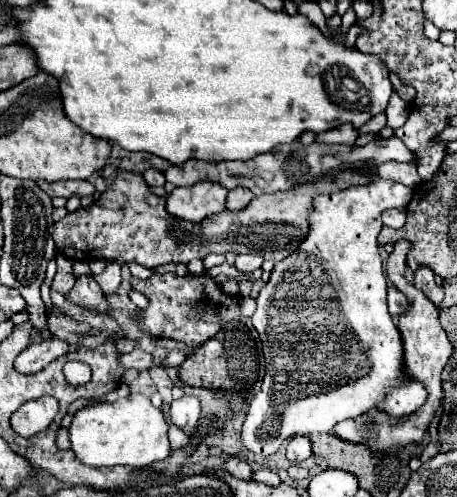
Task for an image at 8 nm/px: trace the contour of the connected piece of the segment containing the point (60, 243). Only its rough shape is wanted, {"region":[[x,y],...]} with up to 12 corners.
{"region":[[344,170],[246,210],[174,218],[120,172],[54,224],[70,260],[156,268],[218,254],[284,260],[316,194],[366,184]]}

